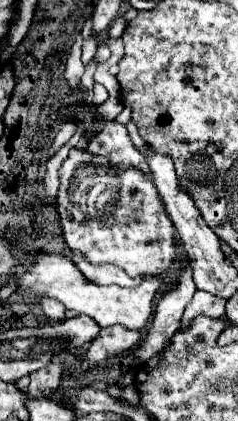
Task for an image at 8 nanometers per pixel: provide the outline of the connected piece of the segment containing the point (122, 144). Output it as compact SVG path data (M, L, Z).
M105 119L101 125L103 127L99 127L97 135L85 137L87 151L91 151L93 155L113 155L111 159L121 167L135 165L141 171L149 173L149 165L145 157L139 153L139 149L133 145L133 141L129 139L125 125L121 125L117 119Z

